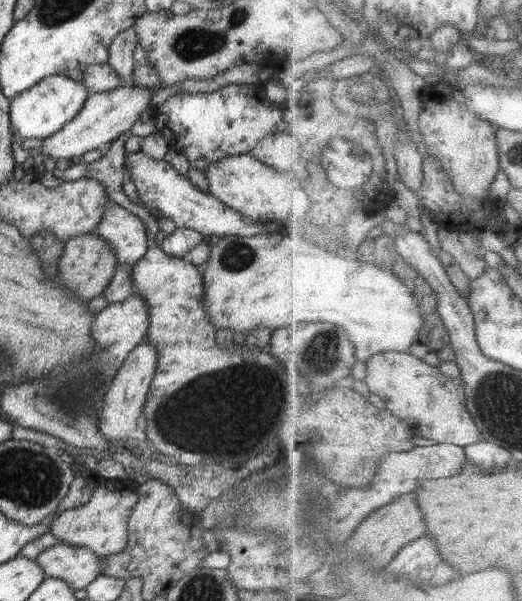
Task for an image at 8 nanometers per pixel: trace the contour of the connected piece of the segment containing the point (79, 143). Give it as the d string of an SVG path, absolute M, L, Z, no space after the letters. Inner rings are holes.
M162 85L155 86L154 88L141 88L135 86L120 86L115 90L109 90L105 92L93 93L91 92L83 104L83 108L77 113L77 116L73 117L59 132L48 136L43 139L43 145L40 147L39 151L41 154L46 156L51 156L53 160L70 159L72 161L79 161L81 156L89 150L104 149L106 148L112 140L115 140L118 136L121 136L125 131L128 131L133 123L139 118L139 115L147 108L149 105L154 105L155 94L158 88L162 88Z

